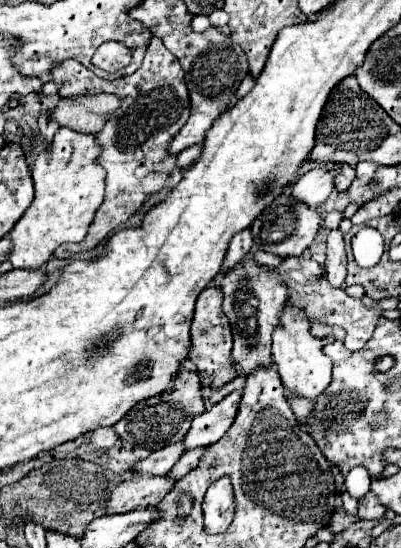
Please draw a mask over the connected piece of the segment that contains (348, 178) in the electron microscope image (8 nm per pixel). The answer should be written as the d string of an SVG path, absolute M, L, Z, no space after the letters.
M338 164L336 168L338 168L338 176L336 176L336 190L338 190L338 192L346 192L346 190L350 188L350 184L352 184L356 172L354 172L354 168L348 166L348 164Z

